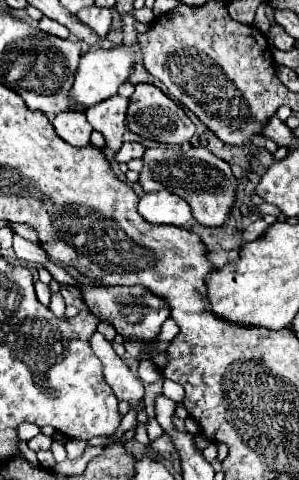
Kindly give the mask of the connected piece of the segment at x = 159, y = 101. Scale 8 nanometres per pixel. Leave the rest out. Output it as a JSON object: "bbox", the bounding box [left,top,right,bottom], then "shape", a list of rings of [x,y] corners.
{"bbox":[126,84,196,144],"shape":[[[136,84],[136,90],[130,96],[130,104],[126,112],[126,126],[138,136],[162,144],[184,144],[194,136],[196,130],[192,120],[184,114],[184,110],[174,100],[170,100],[160,88],[152,84]]]}

